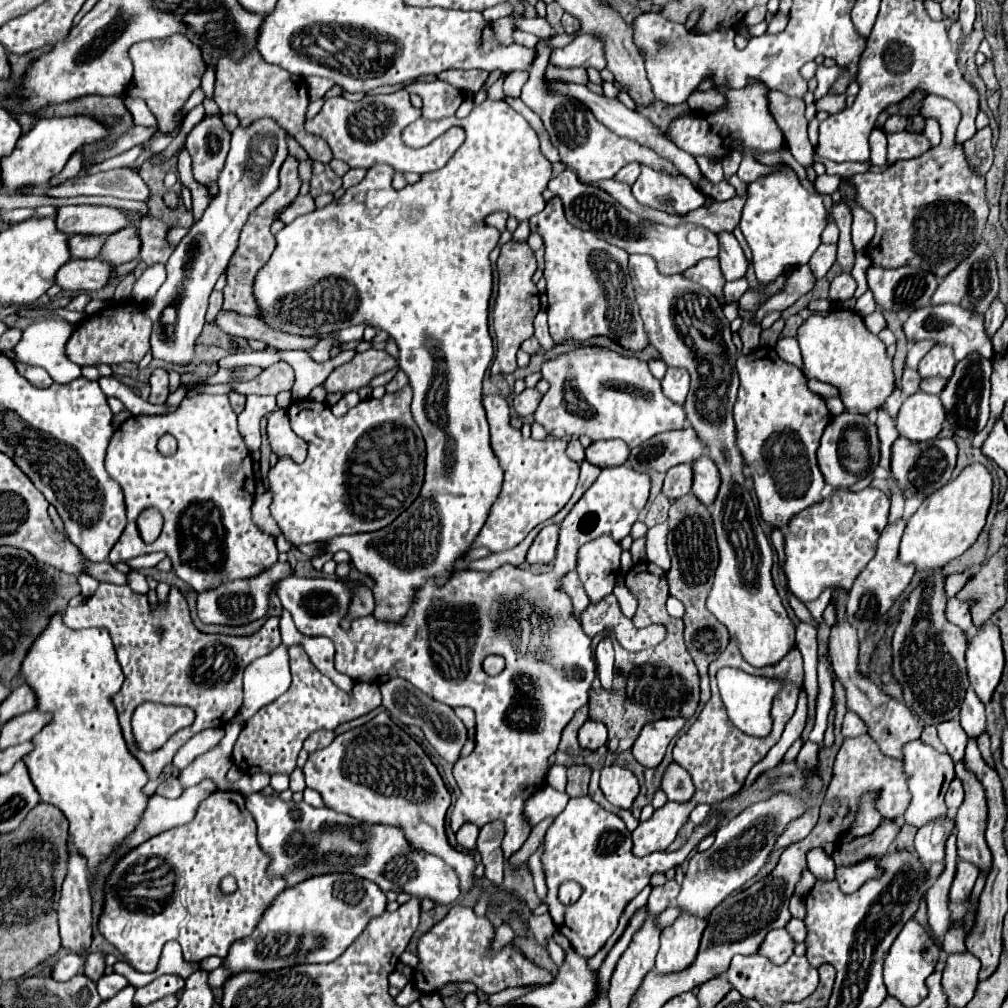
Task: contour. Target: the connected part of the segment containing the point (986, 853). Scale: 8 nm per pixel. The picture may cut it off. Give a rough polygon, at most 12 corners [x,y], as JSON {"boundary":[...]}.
{"boundary":[[956,762],[966,798],[956,816],[958,856],[988,872],[984,788]]}

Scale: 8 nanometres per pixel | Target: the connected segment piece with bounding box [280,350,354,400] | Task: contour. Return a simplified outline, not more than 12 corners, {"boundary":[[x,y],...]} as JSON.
{"boundary":[[304,350],[280,352],[296,372],[294,400],[306,400],[336,366],[354,356],[340,356],[318,364]]}

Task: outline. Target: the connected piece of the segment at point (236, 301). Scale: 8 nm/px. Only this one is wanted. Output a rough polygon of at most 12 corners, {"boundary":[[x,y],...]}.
{"boundary":[[298,160],[248,216],[224,286],[224,312],[262,316],[252,284],[276,240],[278,210],[298,196]]}

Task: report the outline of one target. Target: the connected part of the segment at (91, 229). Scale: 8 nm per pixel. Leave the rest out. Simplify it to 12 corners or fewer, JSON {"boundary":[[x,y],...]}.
{"boundary":[[62,206],[58,228],[108,236],[128,226],[110,206]]}

